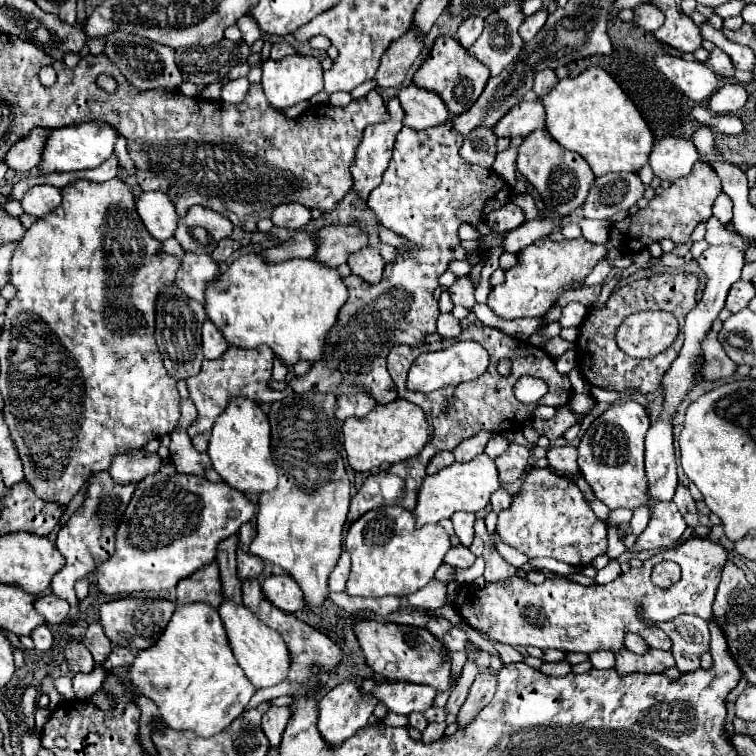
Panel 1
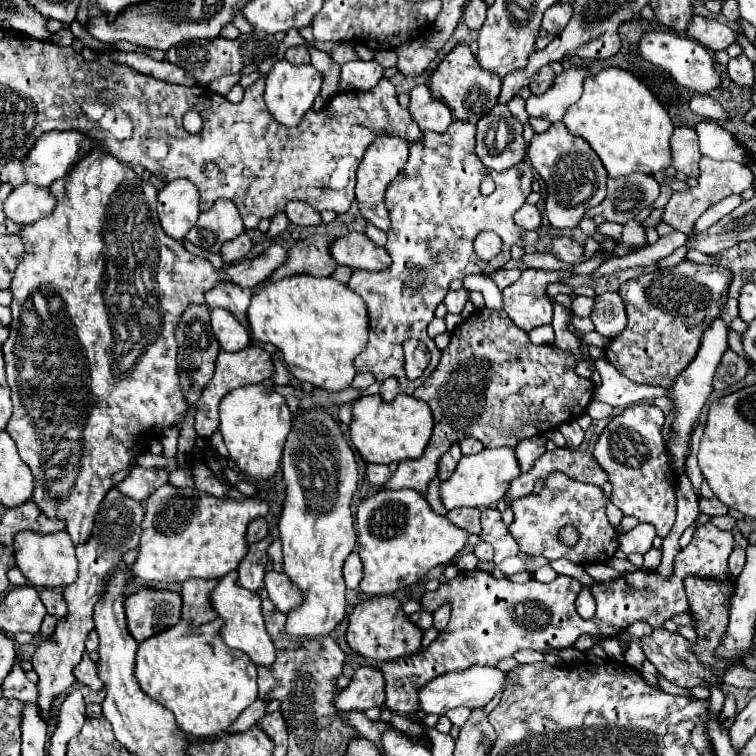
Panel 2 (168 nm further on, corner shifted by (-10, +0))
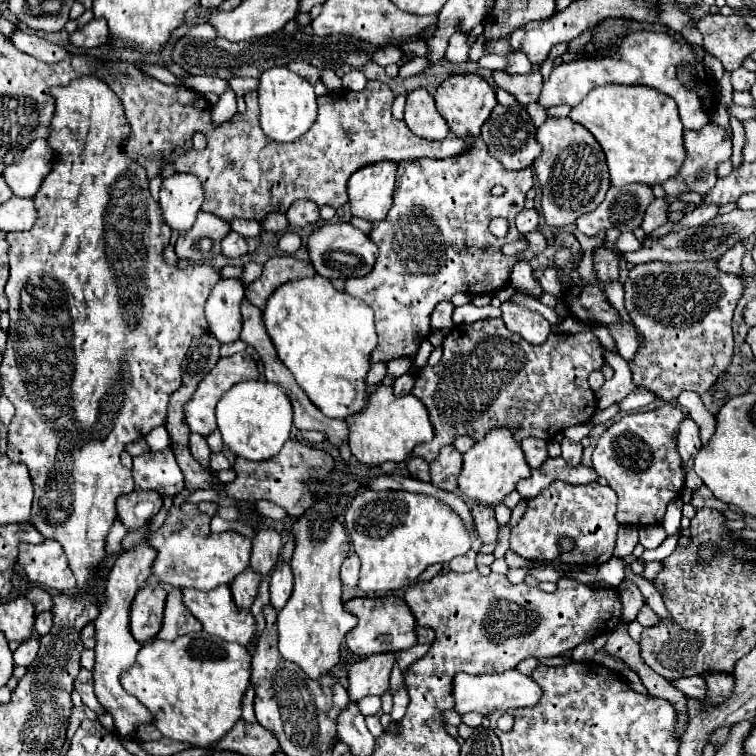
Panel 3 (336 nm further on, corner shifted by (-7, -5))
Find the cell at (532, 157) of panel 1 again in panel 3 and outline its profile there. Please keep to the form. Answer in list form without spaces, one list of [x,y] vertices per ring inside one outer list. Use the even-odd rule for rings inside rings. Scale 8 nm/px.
[[[547,118],[537,130],[537,142],[543,146],[543,152],[533,162],[533,172],[543,190],[543,218],[553,228],[571,226],[579,216],[593,212],[609,190],[609,172],[603,150],[583,126],[569,118]]]

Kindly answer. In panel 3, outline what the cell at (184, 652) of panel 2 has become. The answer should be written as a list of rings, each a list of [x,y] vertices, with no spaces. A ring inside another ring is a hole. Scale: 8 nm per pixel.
[[[201,630],[171,642],[155,638],[143,644],[121,684],[155,716],[155,726],[165,738],[207,746],[221,740],[241,718],[241,700],[249,688],[249,676],[251,654],[247,648]]]

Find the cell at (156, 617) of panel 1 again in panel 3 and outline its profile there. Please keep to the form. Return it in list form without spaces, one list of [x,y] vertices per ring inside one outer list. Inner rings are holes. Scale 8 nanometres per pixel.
[[[145,586],[137,592],[131,604],[131,634],[143,644],[153,640],[163,626],[167,592],[161,586]]]

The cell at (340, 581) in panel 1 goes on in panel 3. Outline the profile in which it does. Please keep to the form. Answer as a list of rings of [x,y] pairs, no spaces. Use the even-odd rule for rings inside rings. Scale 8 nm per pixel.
[[[349,554],[341,566],[341,580],[345,586],[351,586],[355,588],[357,582],[359,582],[359,558],[357,554]]]

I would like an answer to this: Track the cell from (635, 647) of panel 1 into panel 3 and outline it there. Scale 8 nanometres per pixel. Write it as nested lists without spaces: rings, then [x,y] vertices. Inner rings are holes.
[[[643,604],[643,608],[639,610],[639,614],[637,614],[637,618],[635,618],[643,628],[649,628],[649,626],[655,626],[655,624],[659,624],[659,618],[657,618],[657,614],[647,606],[647,604]]]

